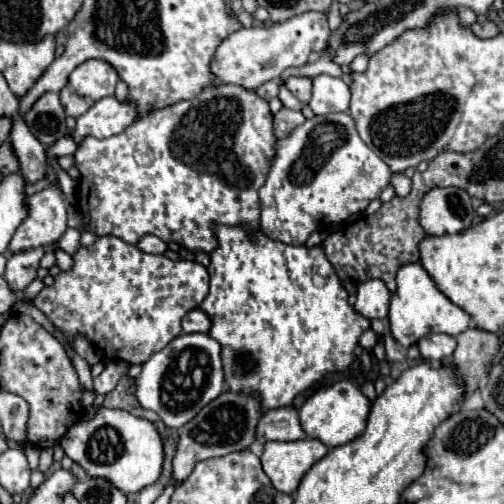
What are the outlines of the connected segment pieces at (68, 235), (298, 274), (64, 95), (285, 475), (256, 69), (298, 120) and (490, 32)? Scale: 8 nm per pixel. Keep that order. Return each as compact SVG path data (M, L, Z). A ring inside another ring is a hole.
M68 229L68 231L58 239L58 243L60 243L60 247L62 247L66 253L74 255L76 249L80 247L80 231L78 231L78 229Z
M212 225L214 235L218 239L218 247L210 253L210 265L208 265L208 275L210 275L210 293L206 295L206 299L200 303L200 309L210 317L210 331L208 335L212 339L216 339L222 347L222 367L224 367L224 389L232 391L232 393L242 393L242 395L250 395L256 397L260 401L260 411L266 413L268 409L278 409L278 407L288 407L292 405L294 397L306 389L310 389L314 383L322 381L328 373L334 371L346 371L356 355L354 355L354 347L358 345L360 335L370 329L370 321L362 315L358 315L350 305L348 305L348 293L342 287L334 267L330 265L330 261L326 259L322 247L296 247L296 245L286 245L282 241L274 241L270 237L266 237L262 231L252 229L250 225Z
M68 85L60 91L60 101L62 101L64 109L66 109L66 115L70 115L70 117L80 117L82 113L86 113L90 109L90 101L76 95L74 91L70 91Z
M318 439L304 441L270 441L264 445L262 469L272 485L292 495L298 489L304 473L328 453L328 447Z
M306 11L282 23L262 23L232 33L220 43L210 69L214 71L220 83L234 83L244 89L258 89L262 83L270 79L278 79L288 67L306 65L308 55L312 51L326 49L328 37L330 37L330 27L328 27L326 13Z
M282 107L282 111L278 111L274 115L274 135L276 137L286 137L294 127L302 125L306 119L300 111L292 111L292 109L286 109Z
M486 21L486 23L482 23L482 25L474 23L474 25L470 27L470 31L472 31L474 35L478 35L480 39L488 39L488 37L494 37L494 35L498 35L498 33L500 33L494 21Z

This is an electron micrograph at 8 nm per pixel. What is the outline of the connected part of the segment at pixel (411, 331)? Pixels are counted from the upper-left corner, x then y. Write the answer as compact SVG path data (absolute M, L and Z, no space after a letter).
M408 263L406 267L400 267L396 283L398 289L392 295L388 319L390 319L390 333L398 345L408 349L410 345L416 345L422 337L430 333L446 333L456 337L458 333L468 329L470 317L434 285L422 263Z

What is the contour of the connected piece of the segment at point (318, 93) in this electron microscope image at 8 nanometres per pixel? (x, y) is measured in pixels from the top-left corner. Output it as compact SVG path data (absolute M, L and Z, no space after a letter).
M318 75L312 79L312 83L314 83L314 93L308 105L314 111L314 115L326 115L348 109L350 89L342 79L330 75Z

